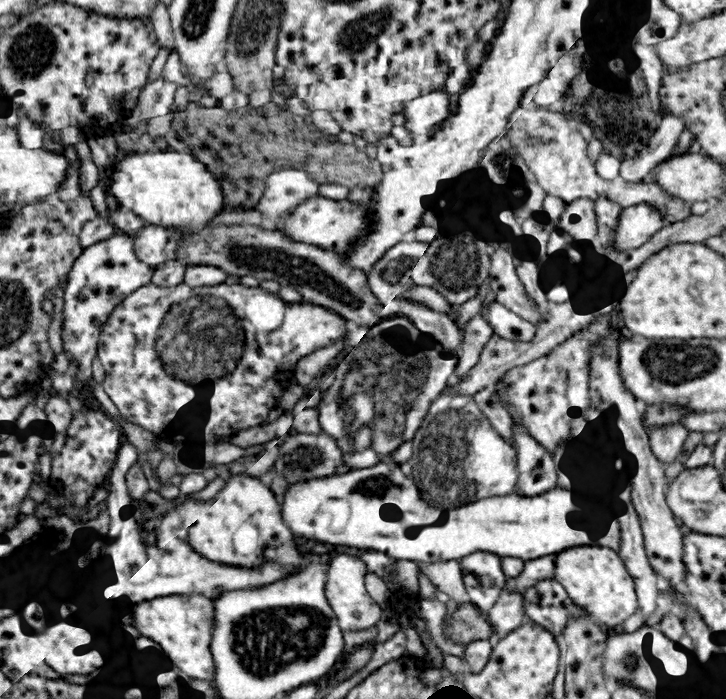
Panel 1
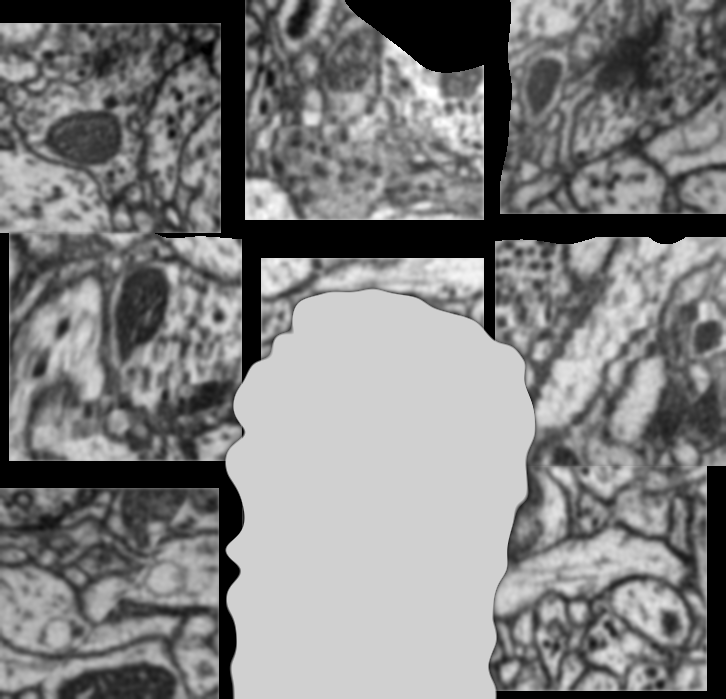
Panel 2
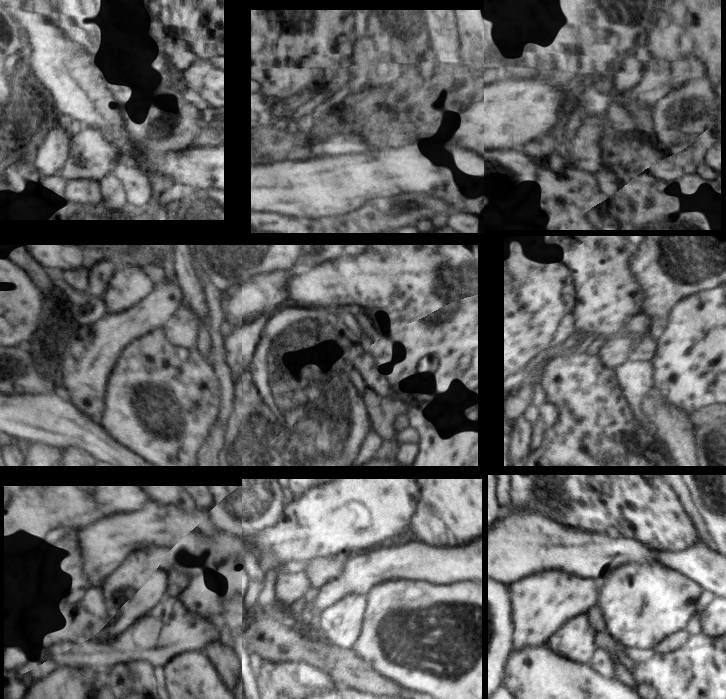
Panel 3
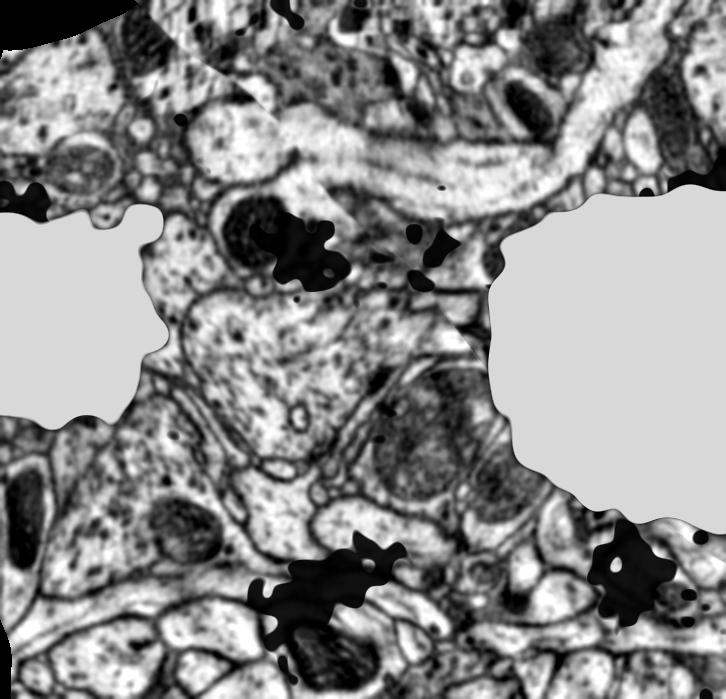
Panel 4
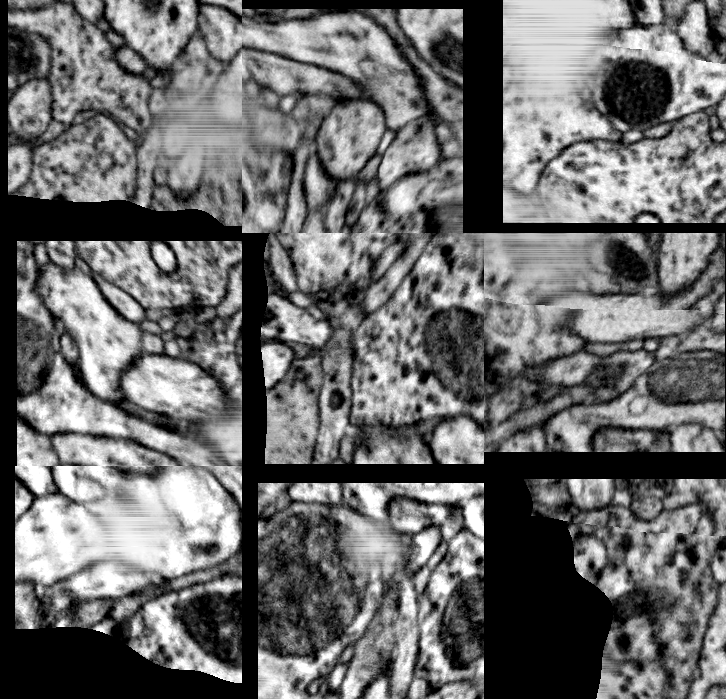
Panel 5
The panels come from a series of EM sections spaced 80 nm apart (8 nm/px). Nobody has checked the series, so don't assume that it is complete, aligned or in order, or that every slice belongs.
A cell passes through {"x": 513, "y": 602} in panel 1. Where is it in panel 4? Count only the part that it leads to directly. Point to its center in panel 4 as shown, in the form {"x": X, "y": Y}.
{"x": 536, "y": 673}

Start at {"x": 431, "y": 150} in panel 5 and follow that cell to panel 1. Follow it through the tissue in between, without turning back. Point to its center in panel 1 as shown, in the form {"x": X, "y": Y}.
{"x": 586, "y": 698}

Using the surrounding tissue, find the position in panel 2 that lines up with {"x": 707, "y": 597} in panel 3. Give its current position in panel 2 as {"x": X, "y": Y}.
{"x": 559, "y": 200}

